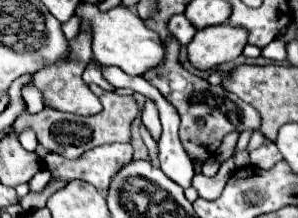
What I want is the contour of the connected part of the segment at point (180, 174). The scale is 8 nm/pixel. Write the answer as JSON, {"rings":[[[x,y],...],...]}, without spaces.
{"rings":[[[102,68],[102,74],[104,74],[104,78],[112,84],[112,86],[116,86],[116,88],[132,88],[134,92],[140,92],[140,94],[144,94],[146,98],[150,98],[154,104],[156,104],[156,108],[158,108],[158,112],[160,112],[160,120],[162,120],[162,138],[160,138],[160,142],[158,142],[158,148],[160,148],[160,154],[158,154],[158,160],[160,160],[160,168],[162,168],[162,172],[170,178],[170,180],[174,180],[176,184],[180,184],[182,188],[190,188],[190,184],[192,184],[192,176],[194,176],[194,164],[192,164],[192,160],[190,160],[190,156],[186,154],[186,150],[182,148],[182,142],[180,142],[180,138],[178,138],[178,126],[180,126],[180,118],[178,118],[178,112],[176,112],[176,108],[160,94],[160,90],[156,88],[156,86],[152,86],[146,78],[134,78],[134,76],[126,76],[120,68]]]}

